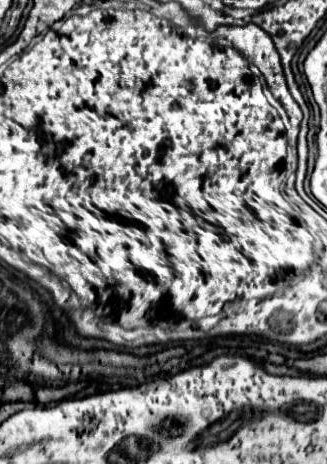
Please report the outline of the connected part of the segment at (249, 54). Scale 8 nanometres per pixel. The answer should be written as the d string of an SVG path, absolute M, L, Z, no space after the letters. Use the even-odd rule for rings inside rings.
M245 24L245 26L219 26L217 30L213 30L213 36L223 36L225 40L229 40L251 64L255 64L261 74L265 76L265 82L271 90L273 96L277 96L277 100L281 100L281 106L285 108L287 116L289 116L289 124L291 124L291 136L297 136L297 130L299 130L299 122L301 122L301 110L297 106L297 102L291 98L289 90L287 90L287 84L285 84L285 76L283 76L283 68L281 68L281 62L279 62L279 56L277 56L277 50L273 46L273 40L271 36L263 30L263 28L257 28L255 24Z

